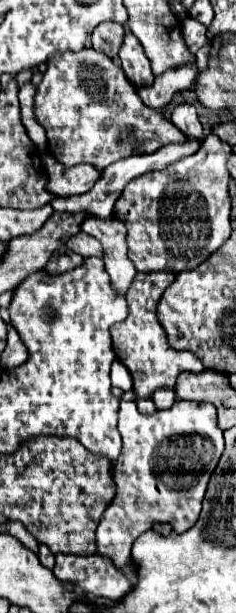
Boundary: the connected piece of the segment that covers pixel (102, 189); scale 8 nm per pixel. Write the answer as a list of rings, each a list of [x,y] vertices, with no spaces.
[[[153,152],[153,154],[149,154],[149,156],[139,156],[139,158],[119,160],[117,164],[113,164],[113,166],[109,166],[109,168],[105,168],[105,170],[103,170],[101,178],[97,180],[97,184],[95,184],[89,192],[79,194],[79,196],[69,196],[69,198],[55,198],[51,206],[53,206],[53,210],[55,210],[55,212],[89,212],[89,214],[93,214],[93,216],[107,218],[107,216],[111,216],[111,214],[113,214],[115,200],[117,200],[117,196],[123,192],[123,188],[125,188],[125,184],[127,184],[127,182],[131,182],[133,178],[137,178],[137,176],[141,176],[141,174],[145,174],[145,172],[161,170],[161,168],[169,166],[171,162],[175,162],[175,160],[159,160],[155,152]]]

